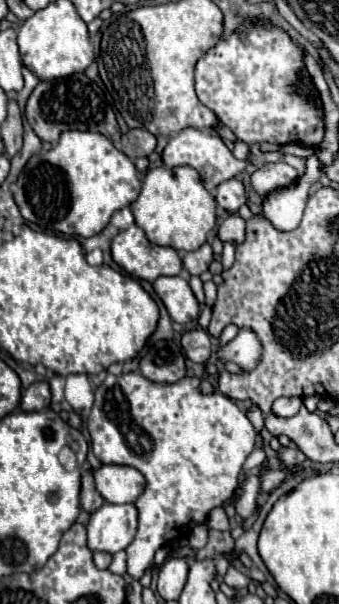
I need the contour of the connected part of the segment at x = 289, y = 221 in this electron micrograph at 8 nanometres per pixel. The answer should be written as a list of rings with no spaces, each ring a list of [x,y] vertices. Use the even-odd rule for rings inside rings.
[[[316,155],[306,157],[306,171],[300,175],[292,185],[284,189],[272,191],[262,205],[262,213],[266,219],[274,223],[280,231],[292,231],[298,227],[306,201],[308,201],[308,191],[310,187],[320,179],[322,175],[322,165]]]

